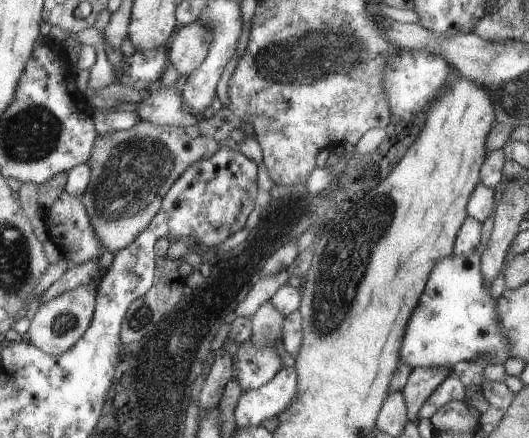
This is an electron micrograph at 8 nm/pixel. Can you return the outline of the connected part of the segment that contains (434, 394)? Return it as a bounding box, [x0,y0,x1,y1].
[419,374,465,418]

